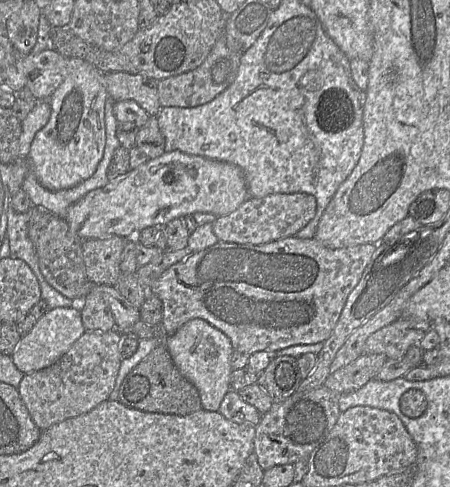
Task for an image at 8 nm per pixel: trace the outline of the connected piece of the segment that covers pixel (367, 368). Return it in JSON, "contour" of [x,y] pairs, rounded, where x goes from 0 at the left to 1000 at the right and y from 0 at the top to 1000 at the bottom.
{"contour":[[[804,727],[769,752],[733,766],[720,793],[751,809],[789,803],[811,791],[860,741],[853,727]]]}

